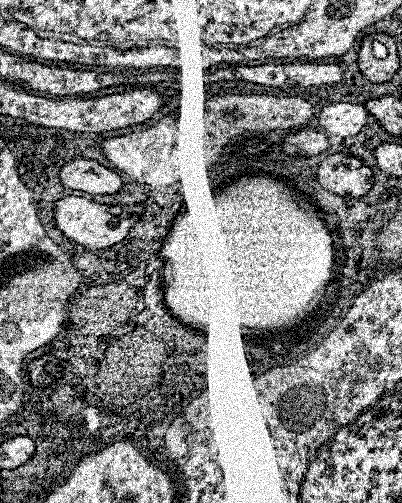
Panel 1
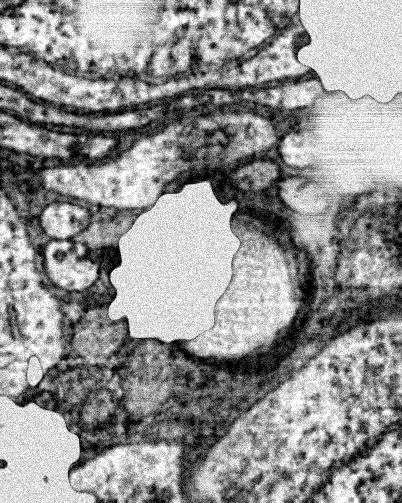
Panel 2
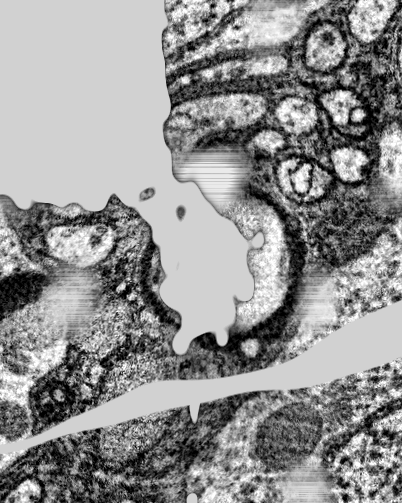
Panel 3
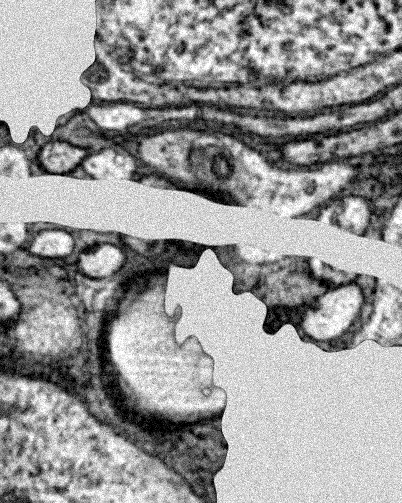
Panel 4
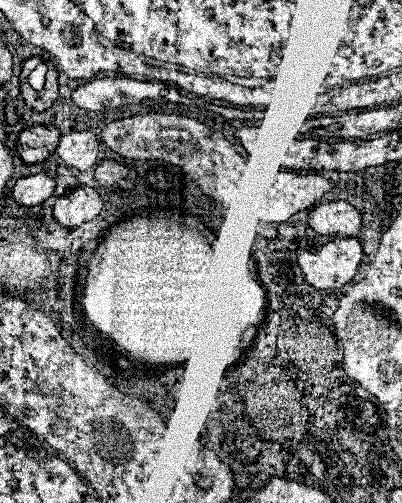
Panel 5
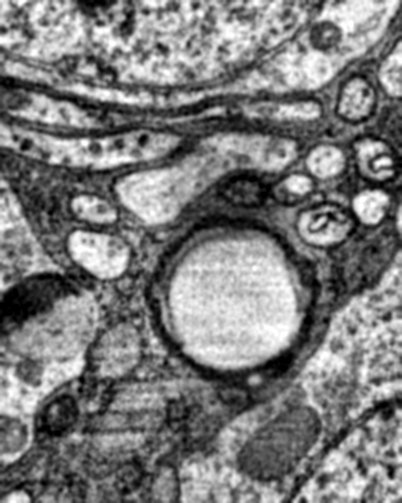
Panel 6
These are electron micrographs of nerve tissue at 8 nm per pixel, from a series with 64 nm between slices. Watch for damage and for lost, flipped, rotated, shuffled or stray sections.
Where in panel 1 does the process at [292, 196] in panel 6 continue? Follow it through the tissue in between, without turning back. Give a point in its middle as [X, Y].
[308, 143]

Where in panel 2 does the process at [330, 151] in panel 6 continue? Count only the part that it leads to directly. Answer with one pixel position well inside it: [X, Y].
[301, 149]

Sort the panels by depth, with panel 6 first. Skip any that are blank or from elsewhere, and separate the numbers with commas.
6, 3, 1, 5, 4, 2

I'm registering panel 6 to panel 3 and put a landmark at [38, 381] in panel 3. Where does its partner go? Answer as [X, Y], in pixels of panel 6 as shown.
[45, 394]

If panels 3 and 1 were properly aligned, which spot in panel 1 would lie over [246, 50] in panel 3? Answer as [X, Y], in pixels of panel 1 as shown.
[298, 61]

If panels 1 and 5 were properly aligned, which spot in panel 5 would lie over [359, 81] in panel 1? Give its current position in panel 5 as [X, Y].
[58, 112]

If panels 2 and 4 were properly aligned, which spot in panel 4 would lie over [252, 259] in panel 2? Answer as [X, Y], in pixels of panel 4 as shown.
[151, 318]

